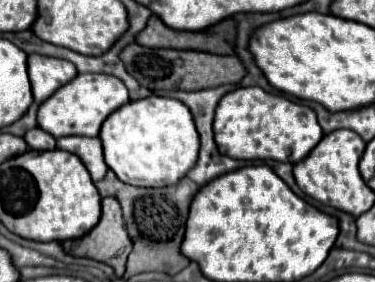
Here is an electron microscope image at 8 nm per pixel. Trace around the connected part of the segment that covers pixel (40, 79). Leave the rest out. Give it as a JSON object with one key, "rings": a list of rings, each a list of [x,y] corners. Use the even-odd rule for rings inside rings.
{"rings":[[[30,54],[28,56],[28,76],[32,82],[32,96],[36,104],[48,100],[58,88],[68,84],[78,74],[76,66],[68,60]]]}

